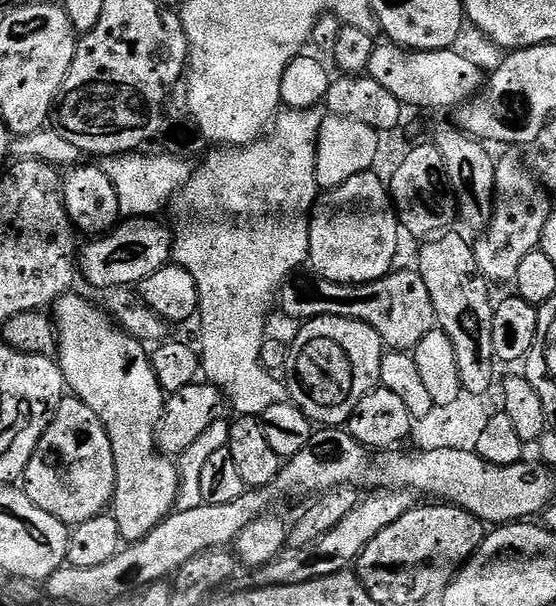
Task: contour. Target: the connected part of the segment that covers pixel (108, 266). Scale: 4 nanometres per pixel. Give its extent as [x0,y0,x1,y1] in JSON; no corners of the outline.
[77,217,173,292]

